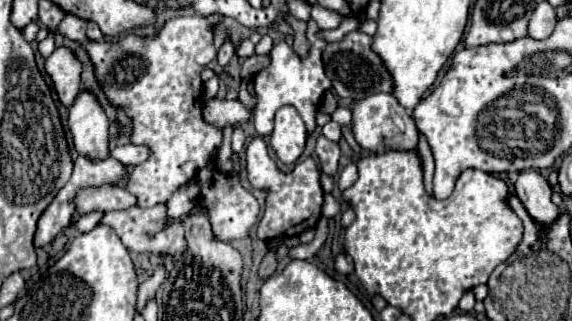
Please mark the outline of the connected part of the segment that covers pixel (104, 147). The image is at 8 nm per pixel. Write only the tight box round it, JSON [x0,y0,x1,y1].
[68,89,108,159]

